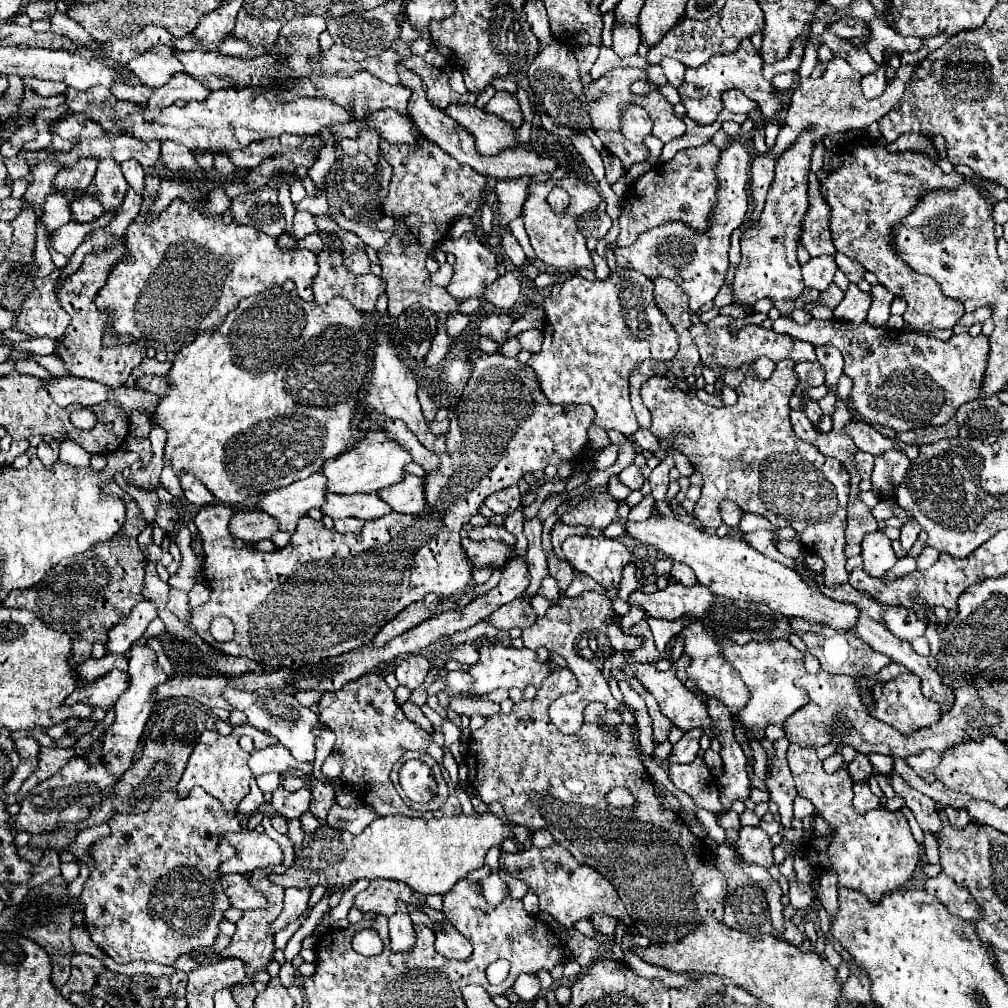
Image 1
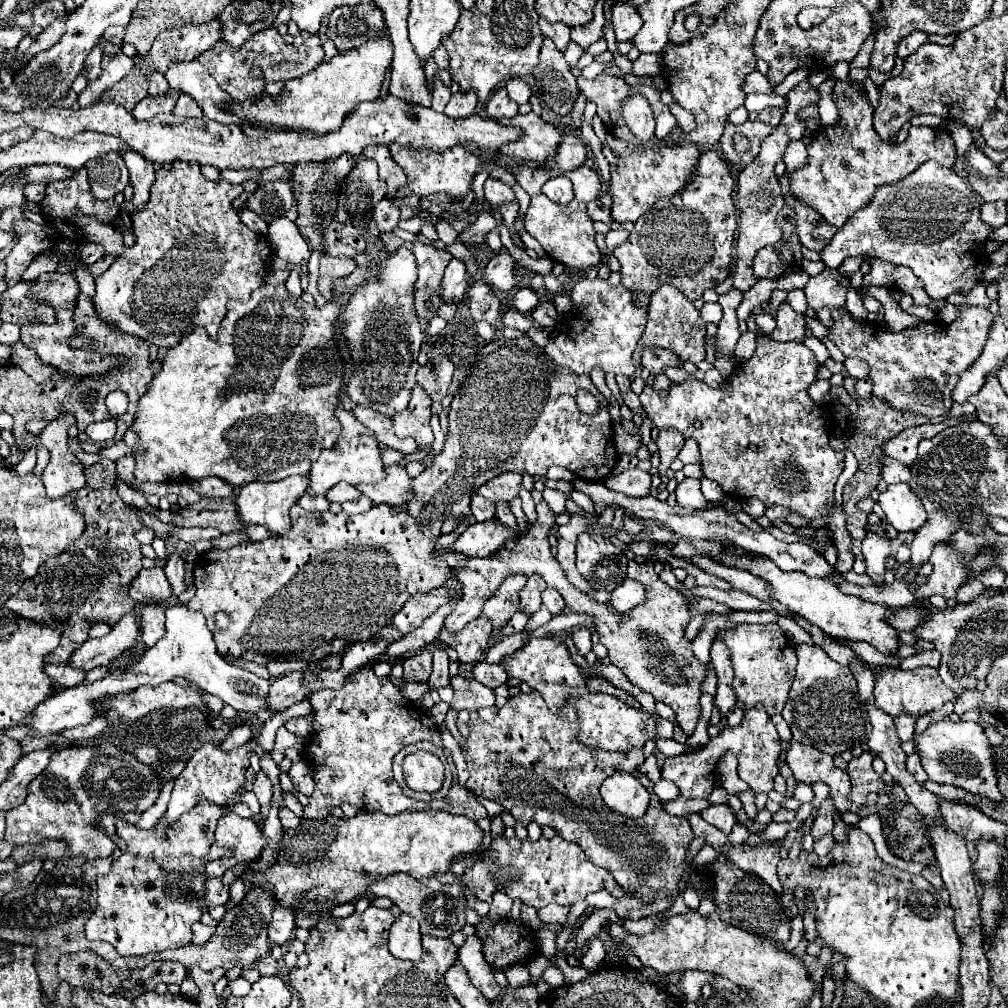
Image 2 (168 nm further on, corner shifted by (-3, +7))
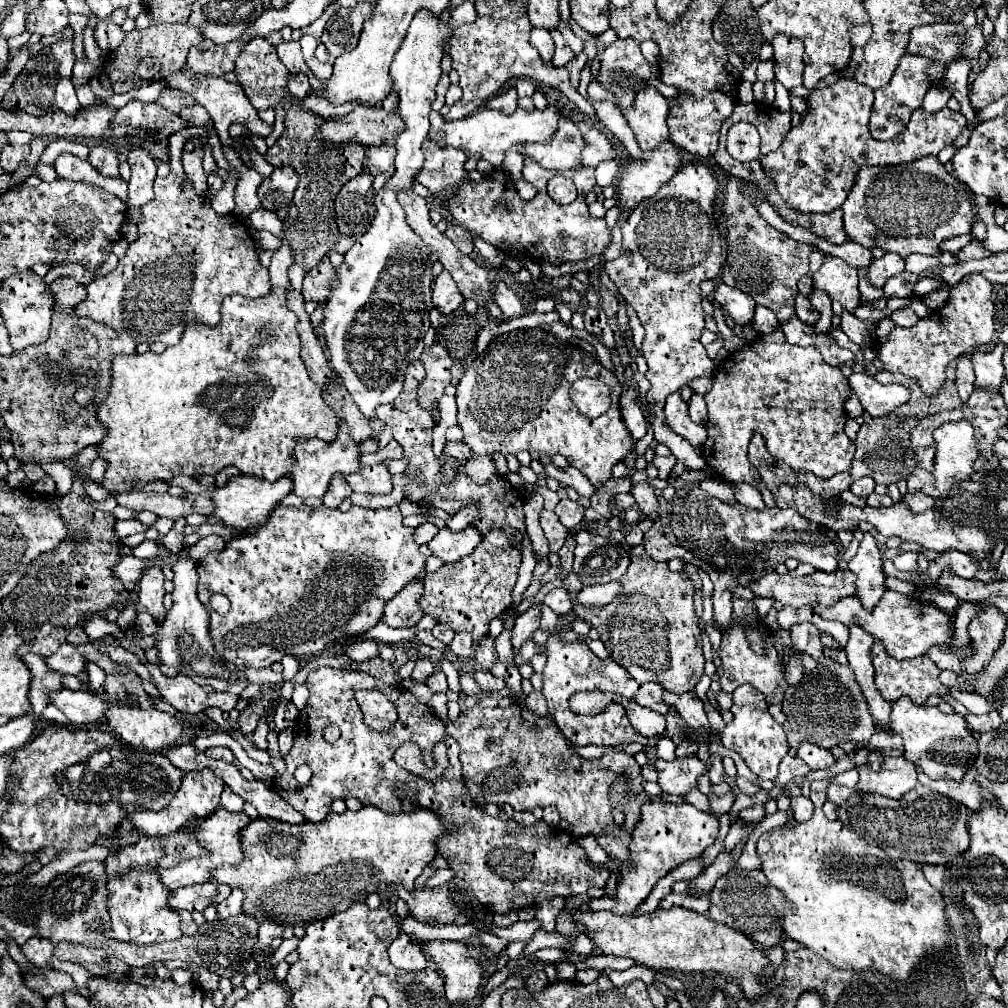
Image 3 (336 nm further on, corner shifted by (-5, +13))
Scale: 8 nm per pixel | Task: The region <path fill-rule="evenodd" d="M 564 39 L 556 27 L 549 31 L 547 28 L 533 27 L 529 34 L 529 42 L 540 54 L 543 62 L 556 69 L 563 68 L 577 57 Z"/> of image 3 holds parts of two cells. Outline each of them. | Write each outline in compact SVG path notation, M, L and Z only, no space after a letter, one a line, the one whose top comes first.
M533 27L529 34L529 42L531 46L534 46L535 50L540 54L543 62L547 65L551 65L553 51L553 38L547 28Z
M556 27L550 29L549 32L550 35L552 35L553 46L555 47L555 51L553 51L552 55L551 66L556 69L563 68L568 62L572 62L577 56L575 56L574 52L568 47L568 42L564 40L564 36L560 34Z

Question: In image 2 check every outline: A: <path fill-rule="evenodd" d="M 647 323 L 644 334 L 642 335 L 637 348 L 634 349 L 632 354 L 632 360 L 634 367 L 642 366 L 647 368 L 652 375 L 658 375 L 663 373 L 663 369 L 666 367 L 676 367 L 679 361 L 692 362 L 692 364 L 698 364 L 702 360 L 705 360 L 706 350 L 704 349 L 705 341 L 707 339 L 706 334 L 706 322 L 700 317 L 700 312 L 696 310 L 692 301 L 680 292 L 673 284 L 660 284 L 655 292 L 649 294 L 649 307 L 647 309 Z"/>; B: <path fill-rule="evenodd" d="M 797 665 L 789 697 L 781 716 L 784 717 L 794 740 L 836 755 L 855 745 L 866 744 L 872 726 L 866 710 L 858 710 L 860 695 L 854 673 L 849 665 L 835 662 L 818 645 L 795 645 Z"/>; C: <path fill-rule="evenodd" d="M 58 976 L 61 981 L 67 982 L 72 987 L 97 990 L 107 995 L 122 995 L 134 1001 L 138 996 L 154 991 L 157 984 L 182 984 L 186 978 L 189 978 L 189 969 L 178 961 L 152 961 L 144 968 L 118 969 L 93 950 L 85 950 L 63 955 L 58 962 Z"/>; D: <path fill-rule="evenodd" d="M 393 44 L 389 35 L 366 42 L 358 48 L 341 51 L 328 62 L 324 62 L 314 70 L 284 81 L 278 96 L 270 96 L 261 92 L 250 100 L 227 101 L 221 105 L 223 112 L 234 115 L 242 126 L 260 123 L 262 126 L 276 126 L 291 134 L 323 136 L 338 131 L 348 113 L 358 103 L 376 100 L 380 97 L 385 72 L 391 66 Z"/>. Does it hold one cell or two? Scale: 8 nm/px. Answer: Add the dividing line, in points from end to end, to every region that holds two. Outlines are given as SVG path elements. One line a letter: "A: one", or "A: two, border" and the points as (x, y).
A: two, border (679, 360), (671, 350), (647, 347), (641, 353), (641, 365)
B: one
C: one
D: one

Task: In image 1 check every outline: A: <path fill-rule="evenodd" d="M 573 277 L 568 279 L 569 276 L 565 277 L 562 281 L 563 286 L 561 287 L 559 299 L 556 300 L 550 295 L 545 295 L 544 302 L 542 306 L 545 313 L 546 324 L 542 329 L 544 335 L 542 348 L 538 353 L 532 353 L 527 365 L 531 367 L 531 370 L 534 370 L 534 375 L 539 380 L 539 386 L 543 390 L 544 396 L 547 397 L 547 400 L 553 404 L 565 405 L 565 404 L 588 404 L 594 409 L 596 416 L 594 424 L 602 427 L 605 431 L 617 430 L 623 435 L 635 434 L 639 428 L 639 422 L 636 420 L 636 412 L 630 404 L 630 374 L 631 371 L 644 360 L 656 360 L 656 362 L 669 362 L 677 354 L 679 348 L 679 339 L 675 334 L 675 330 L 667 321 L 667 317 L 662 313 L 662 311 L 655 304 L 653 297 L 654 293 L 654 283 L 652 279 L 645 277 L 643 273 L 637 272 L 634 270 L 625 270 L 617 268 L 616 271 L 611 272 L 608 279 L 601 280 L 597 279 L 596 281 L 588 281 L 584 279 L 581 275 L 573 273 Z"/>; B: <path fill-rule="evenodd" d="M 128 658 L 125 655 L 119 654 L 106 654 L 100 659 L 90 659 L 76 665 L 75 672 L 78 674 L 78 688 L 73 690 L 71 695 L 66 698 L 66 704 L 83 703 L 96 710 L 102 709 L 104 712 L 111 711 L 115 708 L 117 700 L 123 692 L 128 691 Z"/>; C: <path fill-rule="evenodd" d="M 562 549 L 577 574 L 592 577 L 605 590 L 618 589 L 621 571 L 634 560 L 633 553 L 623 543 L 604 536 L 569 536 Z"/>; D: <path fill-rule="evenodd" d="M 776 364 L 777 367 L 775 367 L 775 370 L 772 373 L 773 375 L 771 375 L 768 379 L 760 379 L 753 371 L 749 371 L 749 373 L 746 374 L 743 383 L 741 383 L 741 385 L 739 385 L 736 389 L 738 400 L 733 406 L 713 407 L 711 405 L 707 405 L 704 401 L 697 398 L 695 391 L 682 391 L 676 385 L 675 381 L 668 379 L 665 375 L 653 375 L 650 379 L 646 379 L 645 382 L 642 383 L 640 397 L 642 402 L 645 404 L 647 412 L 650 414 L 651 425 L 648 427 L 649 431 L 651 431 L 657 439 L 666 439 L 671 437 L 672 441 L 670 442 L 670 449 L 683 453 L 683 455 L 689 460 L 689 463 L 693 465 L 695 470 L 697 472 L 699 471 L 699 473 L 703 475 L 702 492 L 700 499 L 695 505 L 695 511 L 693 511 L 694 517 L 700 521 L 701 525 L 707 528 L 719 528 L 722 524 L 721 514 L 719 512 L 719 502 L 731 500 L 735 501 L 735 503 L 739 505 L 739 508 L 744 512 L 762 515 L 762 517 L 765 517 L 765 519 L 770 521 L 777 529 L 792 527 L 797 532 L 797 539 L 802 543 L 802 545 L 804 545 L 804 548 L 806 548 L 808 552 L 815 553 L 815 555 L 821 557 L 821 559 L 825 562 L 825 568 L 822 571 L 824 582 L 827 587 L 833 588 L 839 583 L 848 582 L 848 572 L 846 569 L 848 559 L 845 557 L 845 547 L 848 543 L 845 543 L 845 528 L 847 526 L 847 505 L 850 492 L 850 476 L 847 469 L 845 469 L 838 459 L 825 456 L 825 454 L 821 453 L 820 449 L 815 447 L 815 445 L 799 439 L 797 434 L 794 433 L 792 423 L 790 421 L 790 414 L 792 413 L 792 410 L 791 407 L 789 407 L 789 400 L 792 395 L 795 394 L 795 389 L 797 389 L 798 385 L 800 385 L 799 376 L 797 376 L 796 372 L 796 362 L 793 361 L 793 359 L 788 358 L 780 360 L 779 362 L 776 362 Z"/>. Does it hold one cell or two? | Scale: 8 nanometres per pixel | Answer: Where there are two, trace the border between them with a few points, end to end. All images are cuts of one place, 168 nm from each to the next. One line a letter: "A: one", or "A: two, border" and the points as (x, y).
A: one
B: two, border (127, 672), (119, 668), (113, 668), (91, 682), (79, 685)
C: one
D: one

